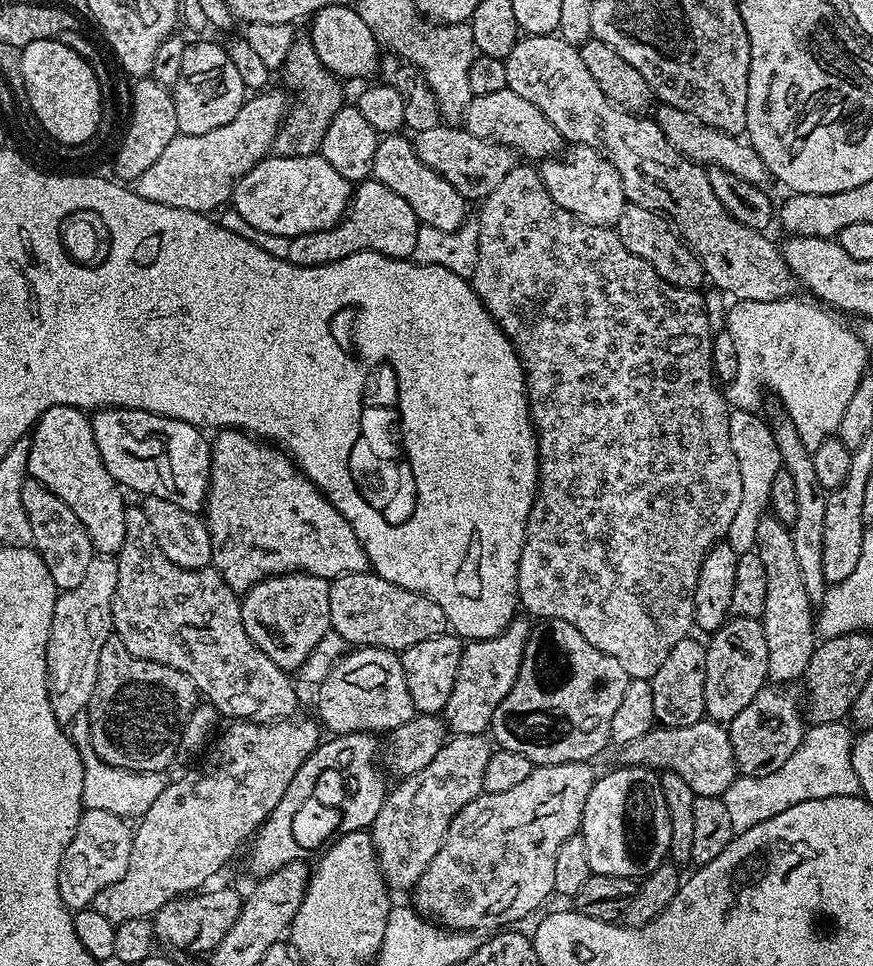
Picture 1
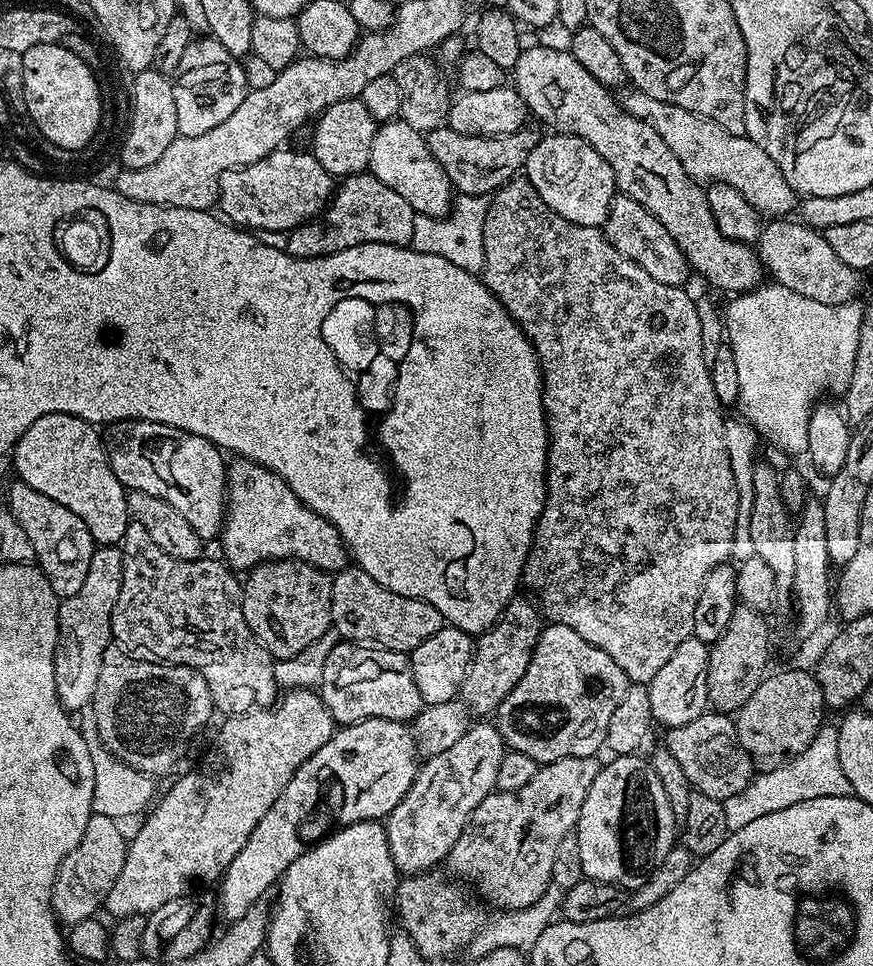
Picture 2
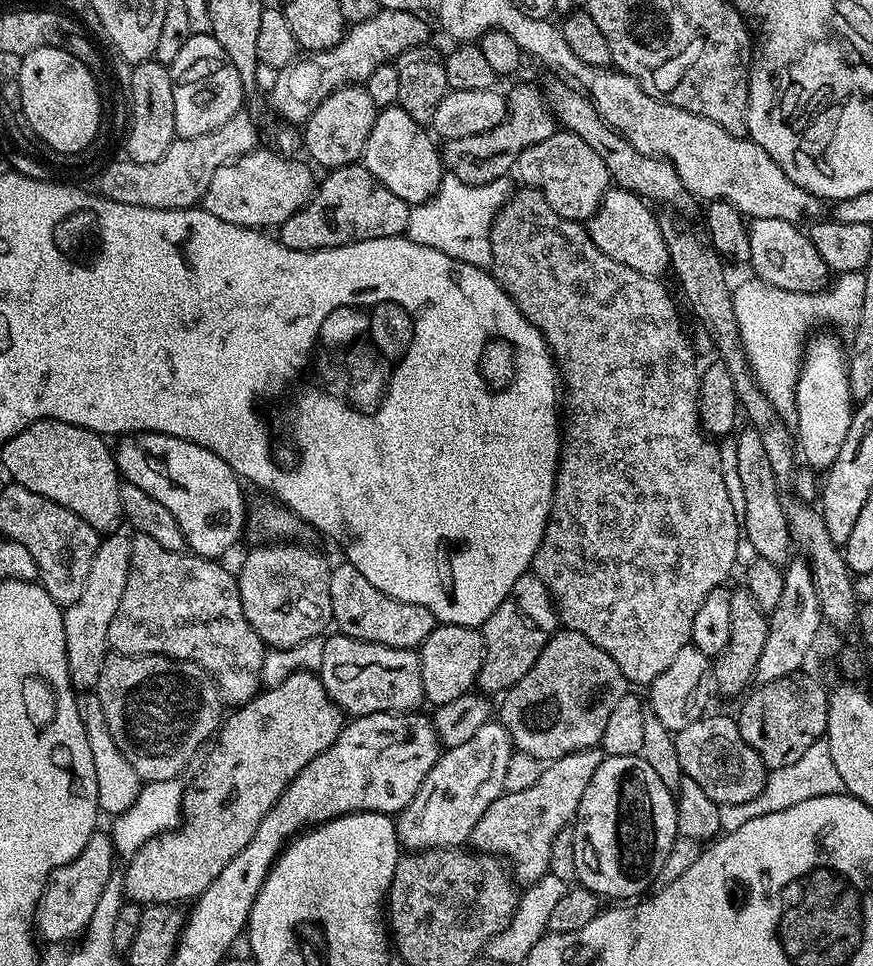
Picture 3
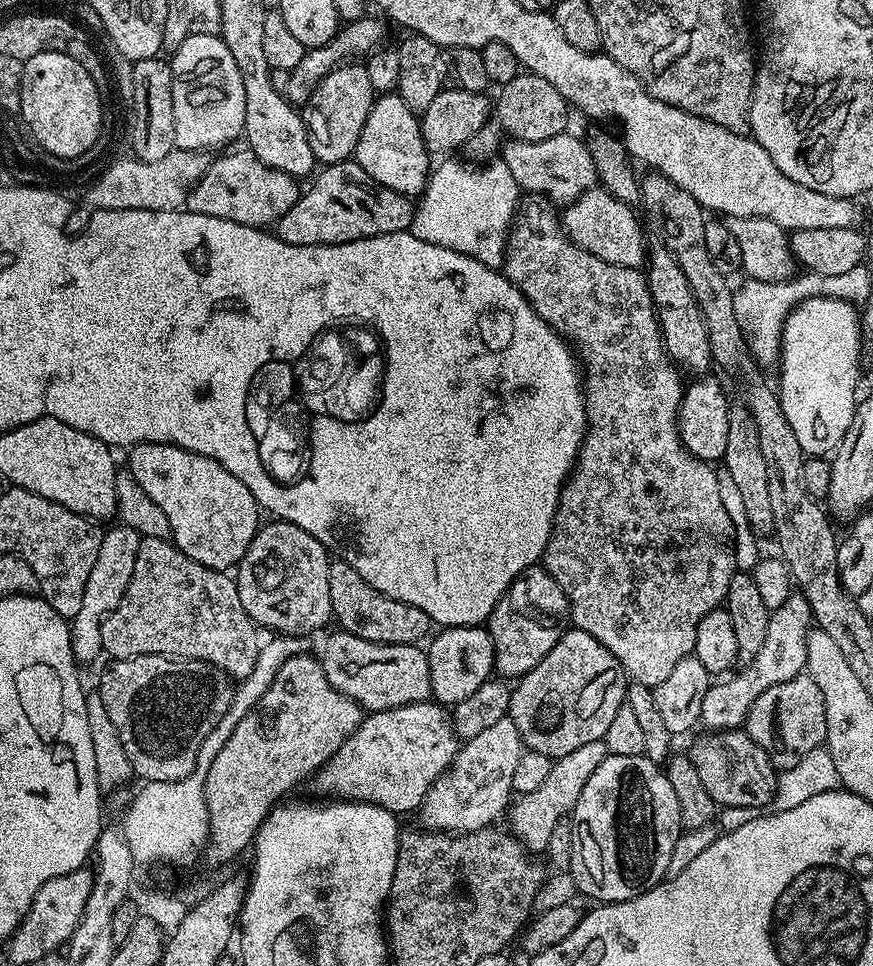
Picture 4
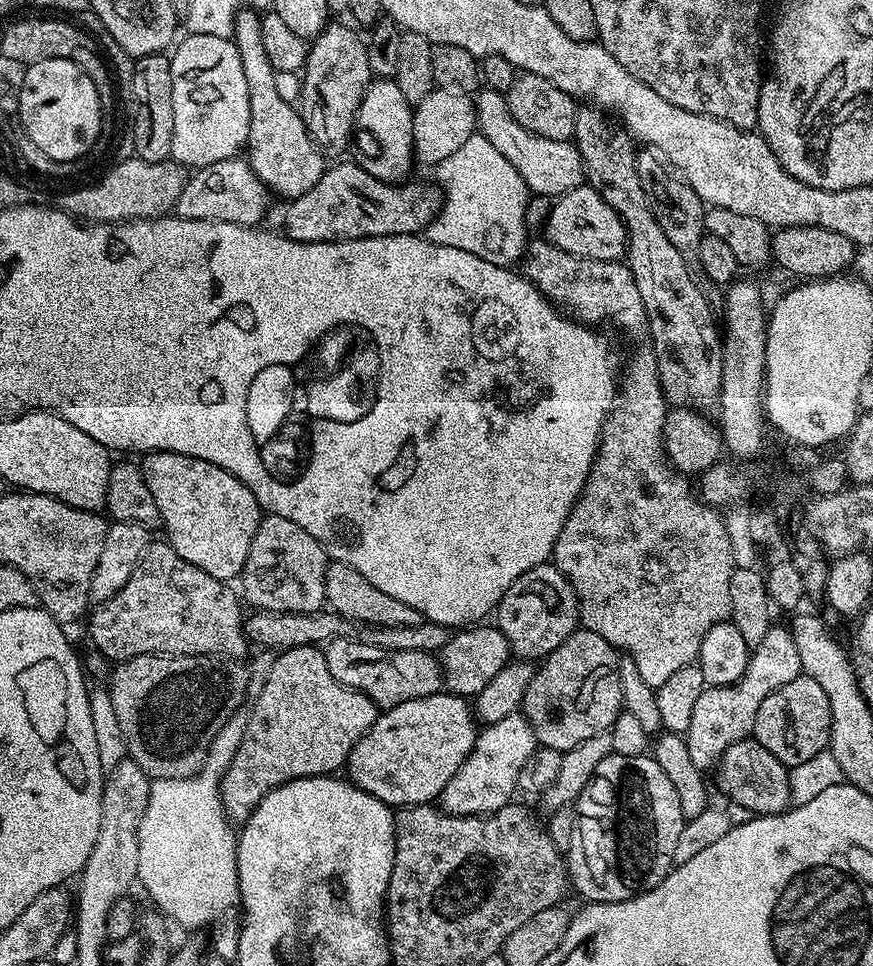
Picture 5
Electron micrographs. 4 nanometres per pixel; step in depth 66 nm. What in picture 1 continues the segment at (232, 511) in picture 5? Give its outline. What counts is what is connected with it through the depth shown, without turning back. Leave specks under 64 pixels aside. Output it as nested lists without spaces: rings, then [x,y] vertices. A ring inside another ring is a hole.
[[[102,408],[91,417],[94,430],[94,442],[98,446],[98,454],[102,454],[102,462],[106,470],[129,493],[140,492],[144,496],[166,498],[166,502],[174,502],[174,506],[182,506],[182,510],[199,513],[208,499],[208,475],[212,465],[210,440],[201,429],[174,418],[159,416],[146,410],[133,408]]]

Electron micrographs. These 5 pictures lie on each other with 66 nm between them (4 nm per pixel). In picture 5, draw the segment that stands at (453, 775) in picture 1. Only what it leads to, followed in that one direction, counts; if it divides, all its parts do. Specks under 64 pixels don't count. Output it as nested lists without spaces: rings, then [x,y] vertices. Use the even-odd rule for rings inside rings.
[[[520,712],[481,727],[466,762],[458,766],[458,774],[440,791],[439,807],[451,816],[486,816],[506,806],[515,797],[512,795],[517,795],[518,774],[536,747],[534,730]]]

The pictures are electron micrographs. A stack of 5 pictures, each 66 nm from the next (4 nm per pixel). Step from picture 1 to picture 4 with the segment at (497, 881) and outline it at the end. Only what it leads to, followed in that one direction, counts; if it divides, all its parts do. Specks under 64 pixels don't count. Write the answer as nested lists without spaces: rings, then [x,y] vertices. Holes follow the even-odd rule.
[[[603,740],[586,742],[586,746],[578,746],[578,750],[559,757],[553,763],[546,782],[542,782],[542,786],[538,786],[538,790],[530,790],[530,794],[525,796],[517,795],[511,801],[512,825],[510,825],[510,831],[524,843],[524,847],[529,852],[540,854],[547,849],[554,825],[565,819],[575,808],[578,794],[582,794],[582,786],[586,786],[590,774],[594,774],[594,770],[598,770],[598,766],[602,766],[602,762],[607,756],[609,756],[608,747]]]

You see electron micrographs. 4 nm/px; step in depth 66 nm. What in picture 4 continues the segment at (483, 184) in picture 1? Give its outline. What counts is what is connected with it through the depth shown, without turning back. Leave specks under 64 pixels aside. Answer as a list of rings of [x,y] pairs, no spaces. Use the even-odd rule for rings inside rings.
[[[521,71],[520,75],[510,78],[510,82],[499,85],[498,92],[500,97],[494,100],[494,118],[489,119],[483,128],[478,130],[478,134],[474,134],[474,138],[470,138],[468,143],[464,145],[462,152],[469,161],[472,162],[488,162],[493,159],[501,151],[502,139],[500,135],[505,132],[505,137],[513,140],[525,140],[526,142],[542,142],[546,138],[554,138],[561,135],[565,131],[564,128],[568,124],[568,112],[570,113],[570,105],[567,100],[562,98],[562,94],[554,86],[550,86],[550,82],[546,82],[546,78],[538,78],[530,71]]]

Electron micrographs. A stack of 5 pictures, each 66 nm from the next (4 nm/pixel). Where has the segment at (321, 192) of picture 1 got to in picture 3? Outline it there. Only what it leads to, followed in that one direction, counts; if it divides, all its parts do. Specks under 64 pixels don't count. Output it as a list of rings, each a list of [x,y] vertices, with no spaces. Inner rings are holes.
[[[260,146],[255,152],[247,152],[226,166],[218,166],[218,170],[214,170],[214,178],[210,178],[210,186],[204,195],[202,207],[222,222],[234,222],[243,228],[275,229],[284,224],[286,218],[294,215],[299,208],[306,206],[318,187],[317,177],[312,177],[313,169],[307,163],[304,165],[302,161],[296,159],[300,158],[289,158],[272,150],[267,152],[264,146]]]

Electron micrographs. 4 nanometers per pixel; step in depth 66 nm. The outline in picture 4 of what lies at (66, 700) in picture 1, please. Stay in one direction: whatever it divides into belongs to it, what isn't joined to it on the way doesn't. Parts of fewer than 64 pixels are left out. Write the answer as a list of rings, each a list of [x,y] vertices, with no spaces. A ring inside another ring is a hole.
[[[117,523],[116,528],[107,529],[102,538],[102,546],[98,550],[98,559],[94,561],[94,570],[90,570],[90,578],[86,578],[86,594],[82,594],[82,610],[71,617],[72,653],[77,661],[92,660],[102,652],[101,619],[114,611],[122,602],[126,590],[130,586],[130,578],[134,574],[134,566],[138,562],[138,550],[142,537],[125,524]]]

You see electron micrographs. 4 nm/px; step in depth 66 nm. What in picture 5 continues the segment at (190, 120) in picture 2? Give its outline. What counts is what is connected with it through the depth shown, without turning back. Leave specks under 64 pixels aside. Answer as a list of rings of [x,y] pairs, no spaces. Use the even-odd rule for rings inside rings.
[[[188,34],[185,35],[185,37],[184,41],[181,39],[179,43],[175,45],[174,51],[170,56],[172,62],[172,105],[174,106],[174,138],[172,139],[171,159],[185,169],[195,170],[197,168],[210,166],[214,162],[231,160],[239,153],[236,152],[239,148],[241,151],[241,149],[247,145],[248,131],[250,130],[250,94],[246,90],[246,73],[242,70],[242,58],[238,58],[238,50],[231,39],[218,38],[210,34],[198,34],[197,36]]]

